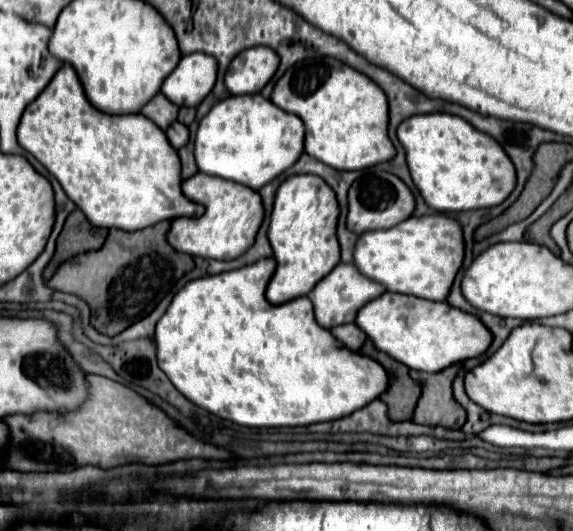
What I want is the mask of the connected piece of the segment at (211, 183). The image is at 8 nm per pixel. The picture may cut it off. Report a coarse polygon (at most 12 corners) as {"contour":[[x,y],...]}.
{"contour":[[194,174],[168,242],[190,256],[236,260],[264,220],[256,190]]}

